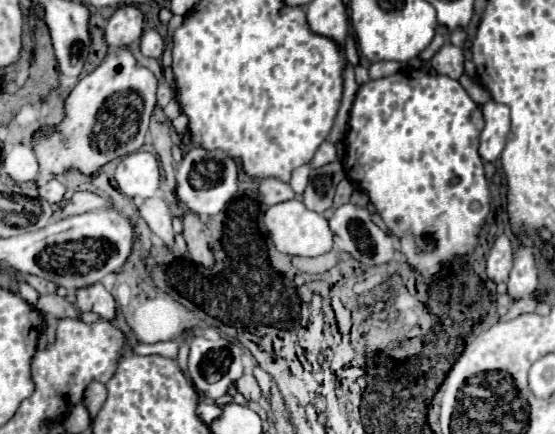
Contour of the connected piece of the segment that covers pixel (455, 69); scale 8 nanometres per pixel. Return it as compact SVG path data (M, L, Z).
M444 43L436 55L430 59L430 65L452 79L460 79L464 75L464 51L452 43Z

